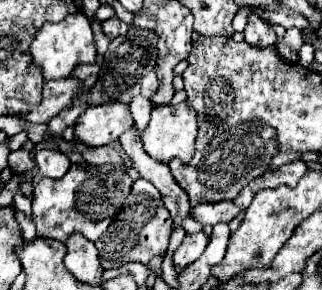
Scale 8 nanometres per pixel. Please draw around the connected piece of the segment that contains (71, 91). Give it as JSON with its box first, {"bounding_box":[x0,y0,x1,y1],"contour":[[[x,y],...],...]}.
{"bounding_box":[21,78,89,124],"contour":[[[77,78],[49,80],[43,86],[43,98],[41,98],[39,108],[31,110],[27,116],[21,116],[21,118],[27,122],[45,124],[53,116],[57,116],[63,108],[69,108],[69,104],[73,102],[73,96],[81,92],[89,92],[89,88],[85,88],[85,84],[81,84]]]}

